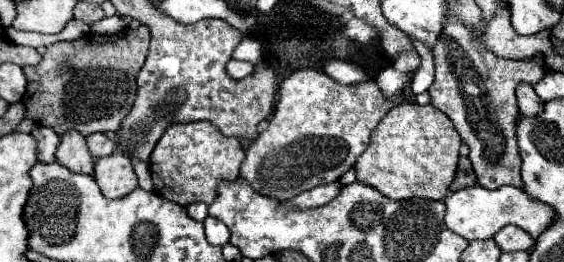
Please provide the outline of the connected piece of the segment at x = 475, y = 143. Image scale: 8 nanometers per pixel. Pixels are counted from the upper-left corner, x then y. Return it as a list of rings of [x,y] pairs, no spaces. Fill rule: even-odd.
[[[449,19],[433,55],[435,83],[429,87],[431,105],[453,121],[461,139],[469,145],[469,159],[473,163],[477,183],[485,189],[499,189],[503,185],[523,189],[521,157],[515,139],[515,123],[519,117],[515,87],[519,83],[535,85],[543,77],[543,55],[535,55],[525,61],[499,59],[487,51],[457,19]]]

